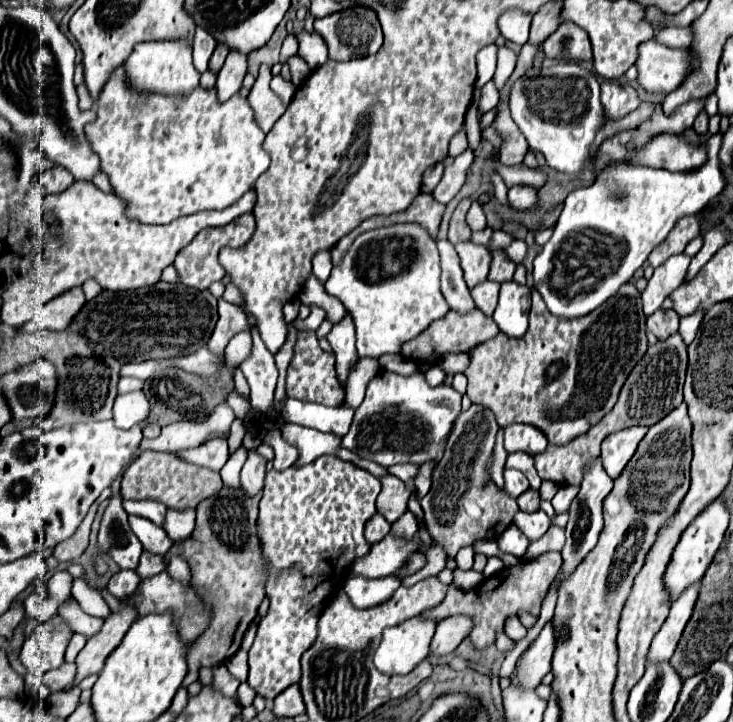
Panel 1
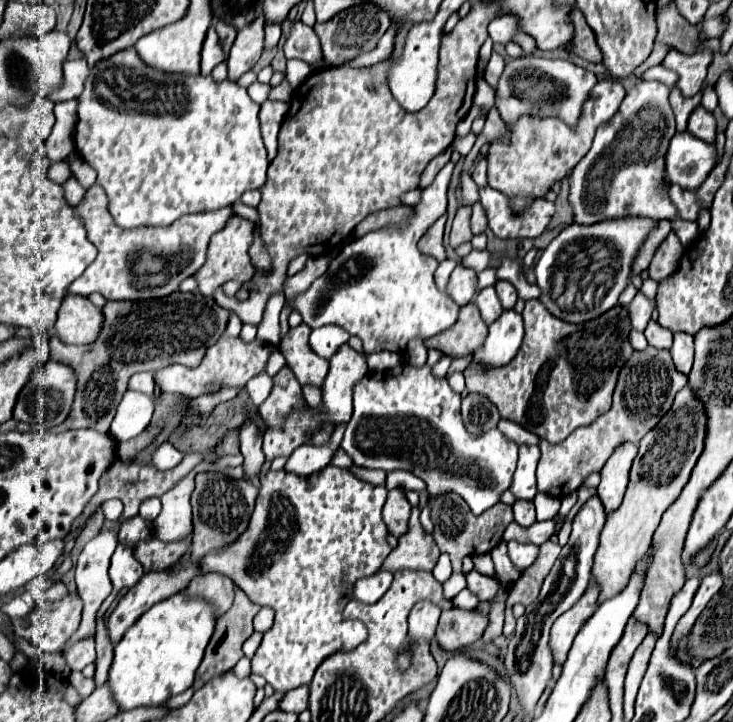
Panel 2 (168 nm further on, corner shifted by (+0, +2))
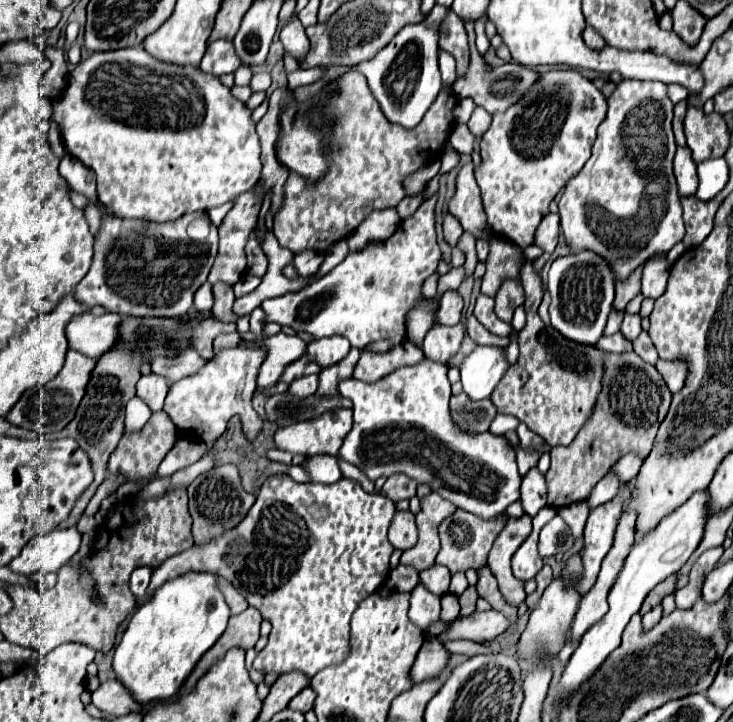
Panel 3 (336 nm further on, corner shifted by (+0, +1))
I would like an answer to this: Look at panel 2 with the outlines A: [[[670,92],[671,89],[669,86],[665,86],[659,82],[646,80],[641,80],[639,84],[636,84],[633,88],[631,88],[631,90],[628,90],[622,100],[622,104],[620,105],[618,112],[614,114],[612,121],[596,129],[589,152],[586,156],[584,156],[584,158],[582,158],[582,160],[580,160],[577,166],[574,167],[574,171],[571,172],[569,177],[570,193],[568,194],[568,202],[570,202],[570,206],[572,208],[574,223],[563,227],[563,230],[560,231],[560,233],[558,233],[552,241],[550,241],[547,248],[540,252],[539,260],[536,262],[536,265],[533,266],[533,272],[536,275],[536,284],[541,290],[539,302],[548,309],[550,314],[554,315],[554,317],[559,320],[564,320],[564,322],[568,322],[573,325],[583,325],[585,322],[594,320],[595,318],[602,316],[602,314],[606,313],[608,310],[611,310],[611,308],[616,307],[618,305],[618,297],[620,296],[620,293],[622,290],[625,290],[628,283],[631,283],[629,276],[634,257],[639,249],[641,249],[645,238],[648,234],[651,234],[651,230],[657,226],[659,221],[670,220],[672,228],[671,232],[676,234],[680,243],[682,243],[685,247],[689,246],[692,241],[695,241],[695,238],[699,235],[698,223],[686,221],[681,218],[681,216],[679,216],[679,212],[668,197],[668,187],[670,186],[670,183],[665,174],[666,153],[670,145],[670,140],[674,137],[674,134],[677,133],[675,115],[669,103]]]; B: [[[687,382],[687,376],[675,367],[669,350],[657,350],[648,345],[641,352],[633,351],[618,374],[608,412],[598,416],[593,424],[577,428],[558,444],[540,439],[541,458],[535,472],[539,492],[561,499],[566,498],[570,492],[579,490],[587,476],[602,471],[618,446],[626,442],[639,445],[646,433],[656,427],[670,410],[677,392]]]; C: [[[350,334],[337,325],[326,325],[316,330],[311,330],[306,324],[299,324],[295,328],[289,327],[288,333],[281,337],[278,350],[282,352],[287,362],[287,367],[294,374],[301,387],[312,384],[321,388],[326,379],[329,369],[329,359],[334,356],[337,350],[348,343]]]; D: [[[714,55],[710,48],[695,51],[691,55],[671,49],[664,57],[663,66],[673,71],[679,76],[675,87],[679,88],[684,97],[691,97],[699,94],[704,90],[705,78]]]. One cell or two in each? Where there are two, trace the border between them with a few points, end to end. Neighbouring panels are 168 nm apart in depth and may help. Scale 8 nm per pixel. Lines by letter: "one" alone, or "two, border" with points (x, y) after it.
A: two, border (574, 223), (583, 225), (605, 218), (624, 216), (646, 216), (656, 223)
B: one
C: two, border (312, 330), (308, 336), (309, 347), (322, 358), (328, 360)
D: one

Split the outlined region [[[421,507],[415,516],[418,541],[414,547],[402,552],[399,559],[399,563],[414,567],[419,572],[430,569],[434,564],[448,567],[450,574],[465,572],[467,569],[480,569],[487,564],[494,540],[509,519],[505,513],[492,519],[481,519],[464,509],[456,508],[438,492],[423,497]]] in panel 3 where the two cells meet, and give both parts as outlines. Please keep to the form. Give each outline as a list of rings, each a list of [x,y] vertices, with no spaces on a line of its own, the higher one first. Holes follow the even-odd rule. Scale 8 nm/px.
[[[438,492],[423,497],[421,507],[420,512],[415,516],[418,541],[414,547],[402,552],[399,559],[399,563],[414,567],[419,572],[430,569],[435,564],[441,546],[438,534],[439,523],[457,509]]]
[[[455,509],[451,515],[447,515],[439,523],[438,534],[441,546],[435,564],[448,567],[450,574],[465,572],[467,569],[480,569],[487,564],[488,554],[493,547],[494,540],[498,538],[508,519],[505,513],[485,520],[464,509]]]

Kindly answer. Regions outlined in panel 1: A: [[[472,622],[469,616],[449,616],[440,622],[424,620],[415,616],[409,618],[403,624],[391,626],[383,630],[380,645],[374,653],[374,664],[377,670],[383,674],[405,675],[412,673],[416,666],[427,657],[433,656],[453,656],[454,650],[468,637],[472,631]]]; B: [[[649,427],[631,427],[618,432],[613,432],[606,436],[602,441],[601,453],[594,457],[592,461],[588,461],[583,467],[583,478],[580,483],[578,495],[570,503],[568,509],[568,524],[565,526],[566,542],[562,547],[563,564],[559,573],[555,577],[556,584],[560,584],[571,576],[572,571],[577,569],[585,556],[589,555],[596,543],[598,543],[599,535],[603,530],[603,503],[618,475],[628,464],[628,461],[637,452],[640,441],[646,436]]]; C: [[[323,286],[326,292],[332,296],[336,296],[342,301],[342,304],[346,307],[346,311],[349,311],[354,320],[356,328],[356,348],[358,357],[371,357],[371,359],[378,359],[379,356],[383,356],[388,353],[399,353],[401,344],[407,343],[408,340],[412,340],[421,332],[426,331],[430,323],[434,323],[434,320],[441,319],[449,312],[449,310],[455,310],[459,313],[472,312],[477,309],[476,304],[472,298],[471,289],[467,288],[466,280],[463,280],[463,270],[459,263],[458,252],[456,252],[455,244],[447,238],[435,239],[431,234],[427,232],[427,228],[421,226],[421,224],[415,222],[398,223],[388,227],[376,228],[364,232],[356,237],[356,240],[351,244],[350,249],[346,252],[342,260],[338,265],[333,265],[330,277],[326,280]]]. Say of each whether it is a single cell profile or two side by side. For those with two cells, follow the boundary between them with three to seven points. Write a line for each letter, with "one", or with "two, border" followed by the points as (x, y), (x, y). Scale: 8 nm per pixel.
A: two, border (437, 622), (428, 646), (430, 657)
B: two, border (600, 454), (603, 468), (614, 479)
C: two, border (437, 239), (436, 245), (440, 258), (440, 291), (451, 309)

